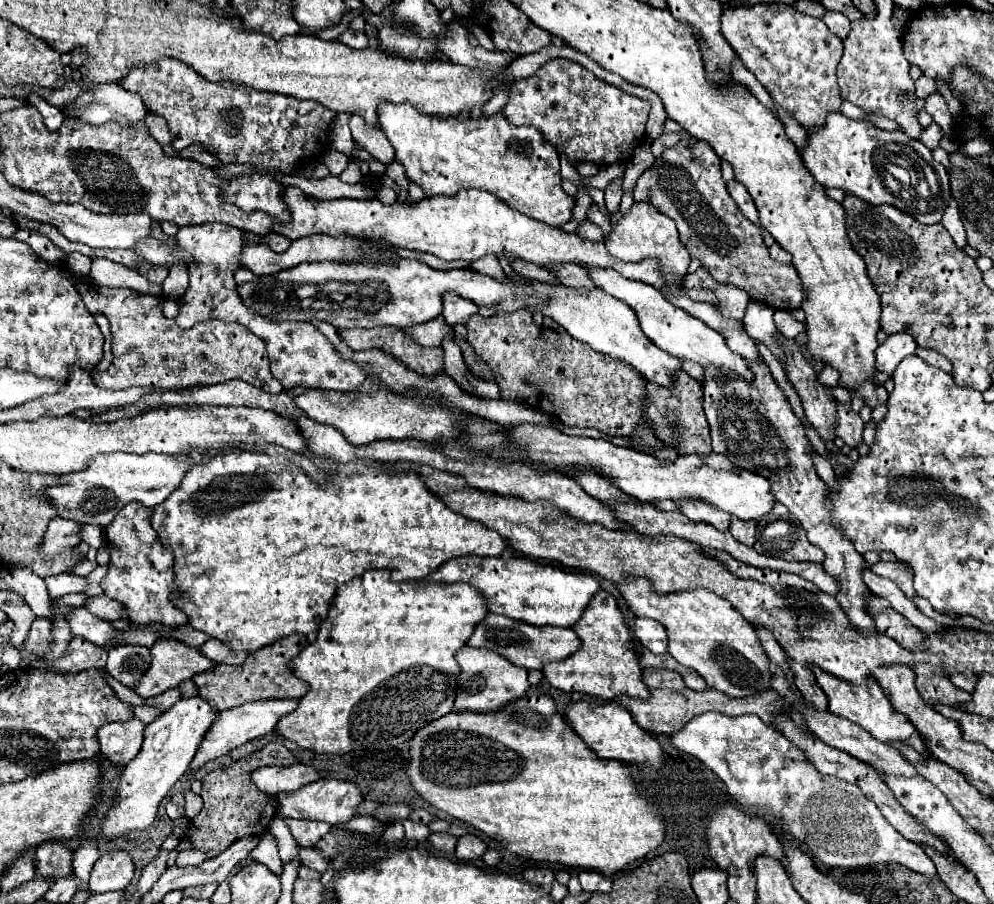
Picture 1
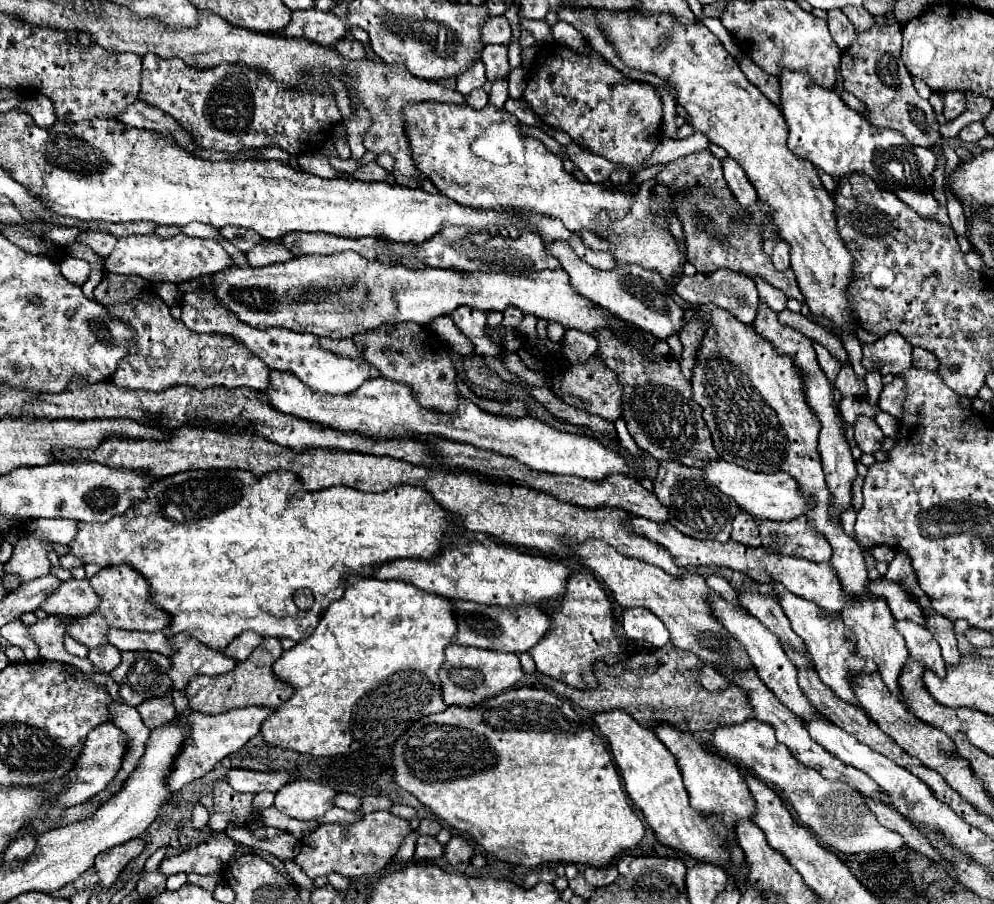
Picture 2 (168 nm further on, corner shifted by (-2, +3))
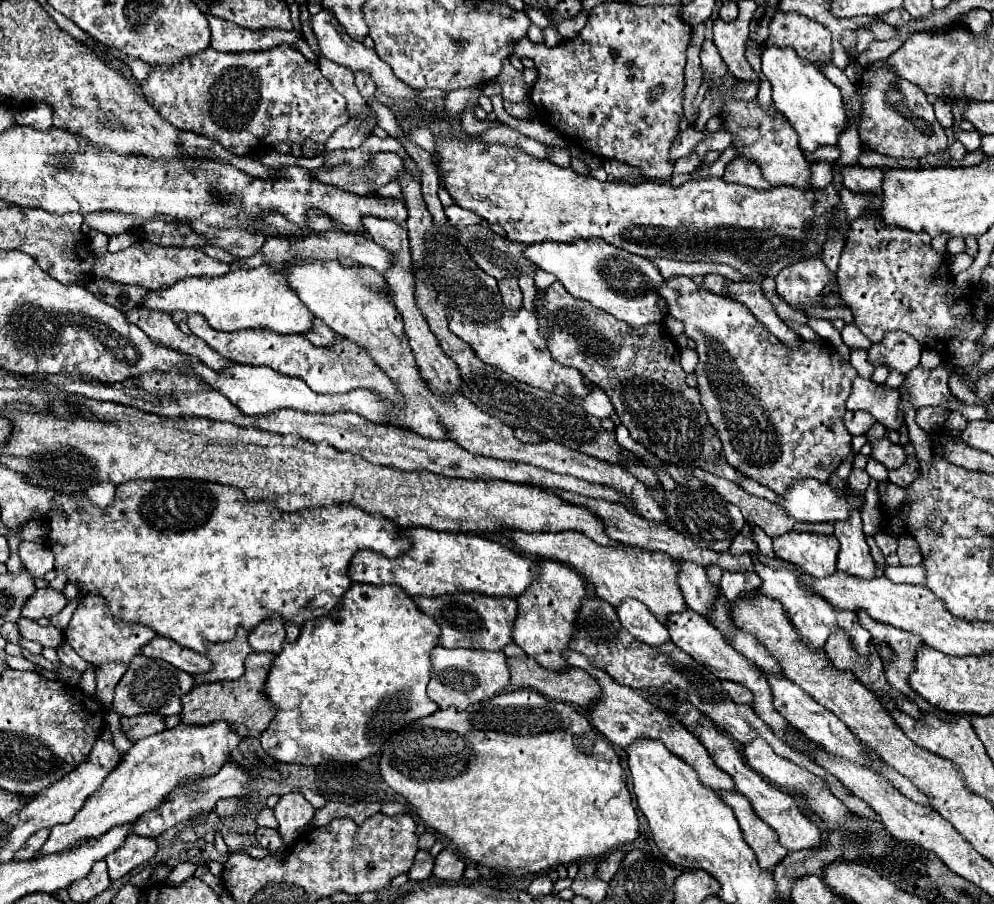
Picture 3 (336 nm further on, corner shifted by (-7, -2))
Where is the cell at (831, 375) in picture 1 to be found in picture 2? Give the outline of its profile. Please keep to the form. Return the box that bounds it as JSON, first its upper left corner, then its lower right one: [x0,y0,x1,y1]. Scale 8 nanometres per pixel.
[835,366,865,396]

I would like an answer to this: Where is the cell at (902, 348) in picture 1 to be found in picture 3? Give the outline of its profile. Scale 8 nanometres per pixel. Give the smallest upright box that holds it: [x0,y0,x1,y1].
[868,333,922,373]

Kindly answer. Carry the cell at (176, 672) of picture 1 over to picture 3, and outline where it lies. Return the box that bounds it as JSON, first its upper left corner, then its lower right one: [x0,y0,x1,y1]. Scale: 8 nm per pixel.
[196,629,252,683]

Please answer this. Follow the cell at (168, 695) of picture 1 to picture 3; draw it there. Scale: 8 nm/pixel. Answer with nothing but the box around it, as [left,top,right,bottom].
[120,713,164,743]

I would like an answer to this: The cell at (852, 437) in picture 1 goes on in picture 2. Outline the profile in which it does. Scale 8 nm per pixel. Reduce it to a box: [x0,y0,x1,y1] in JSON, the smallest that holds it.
[853,416,883,454]

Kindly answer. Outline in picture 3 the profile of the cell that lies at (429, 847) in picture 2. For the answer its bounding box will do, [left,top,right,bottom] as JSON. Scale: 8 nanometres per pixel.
[408,851,434,881]

